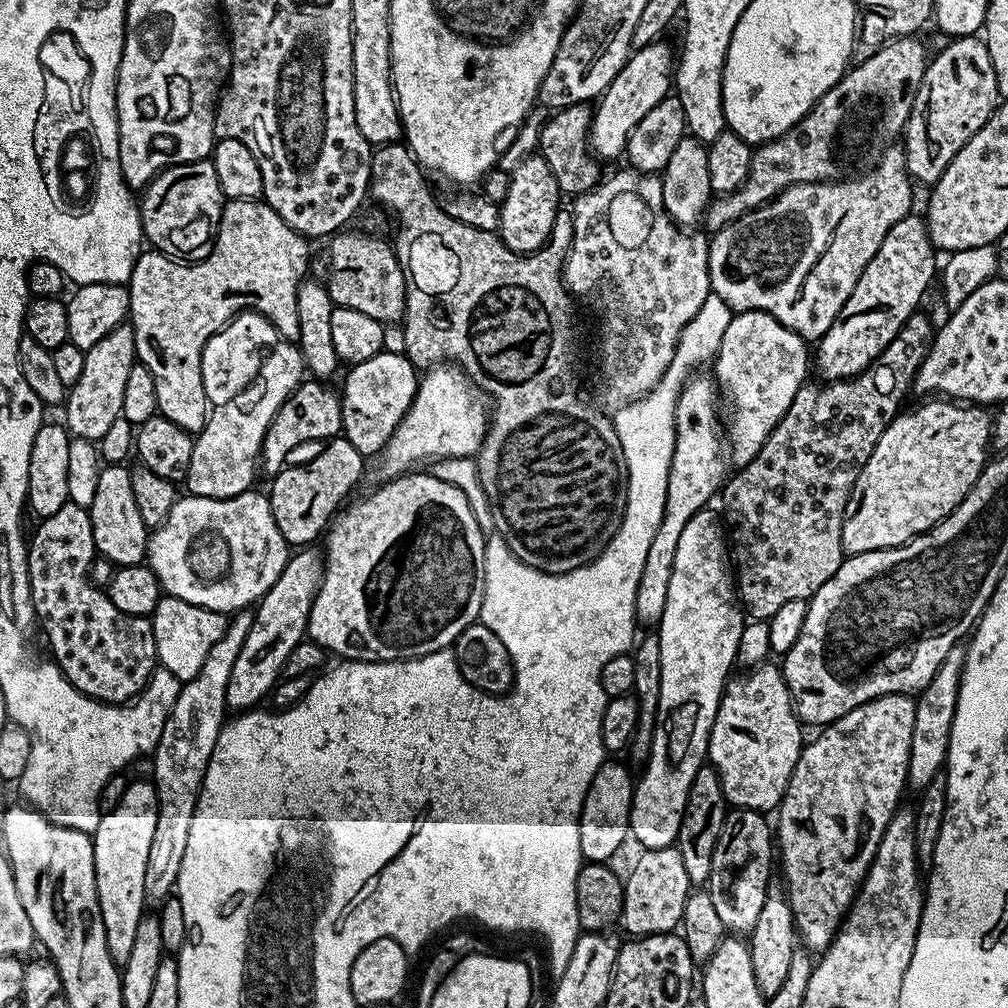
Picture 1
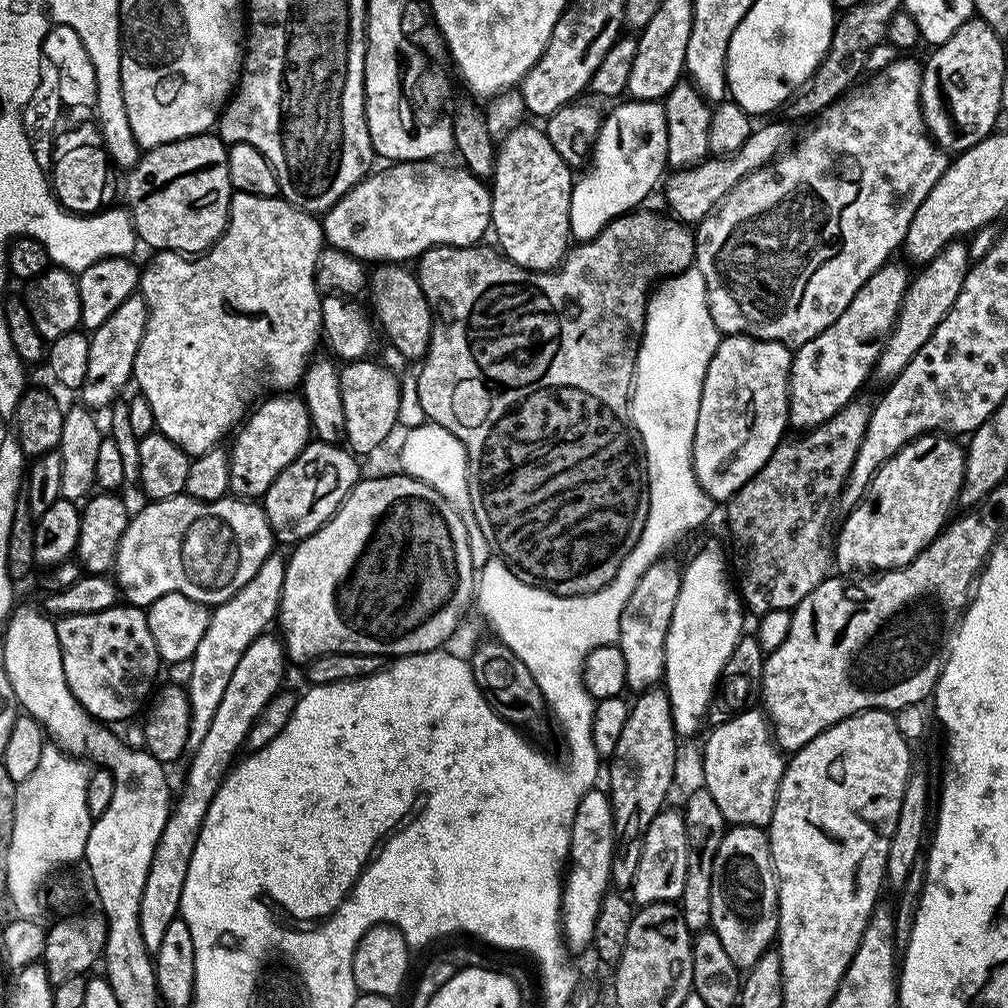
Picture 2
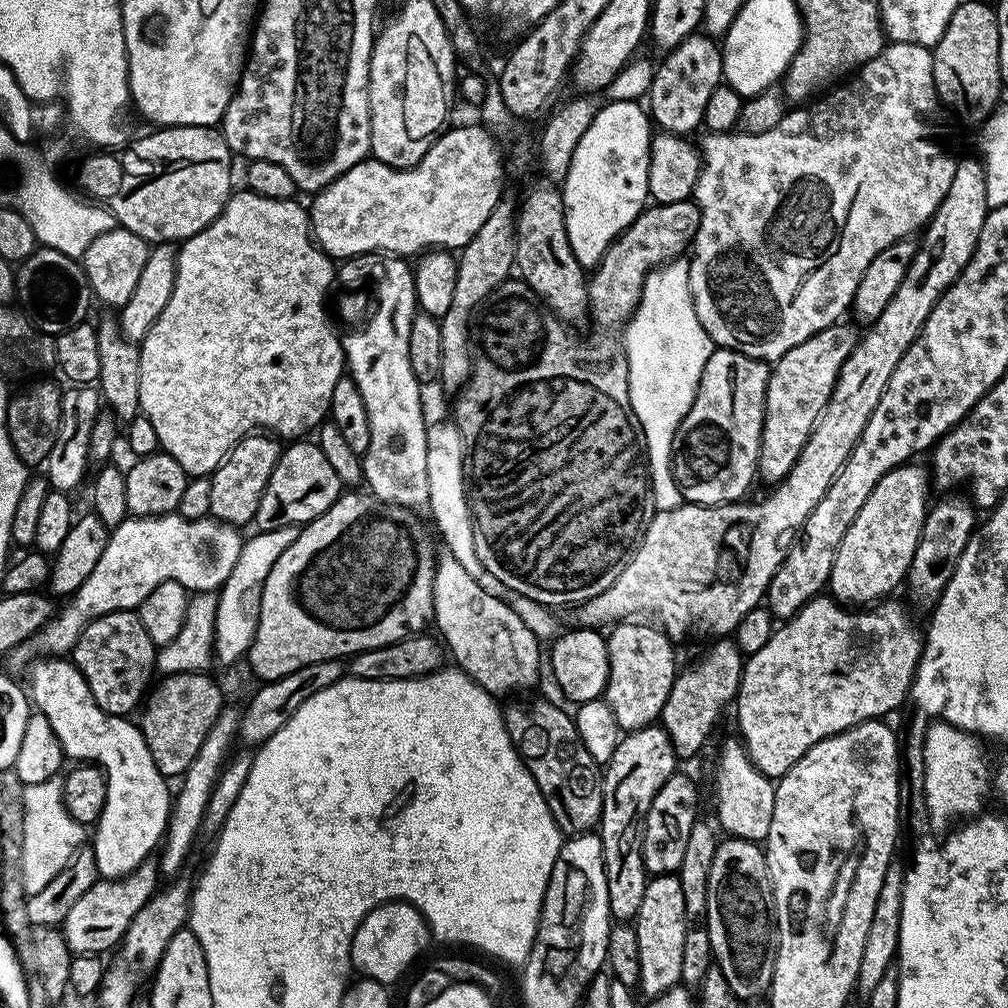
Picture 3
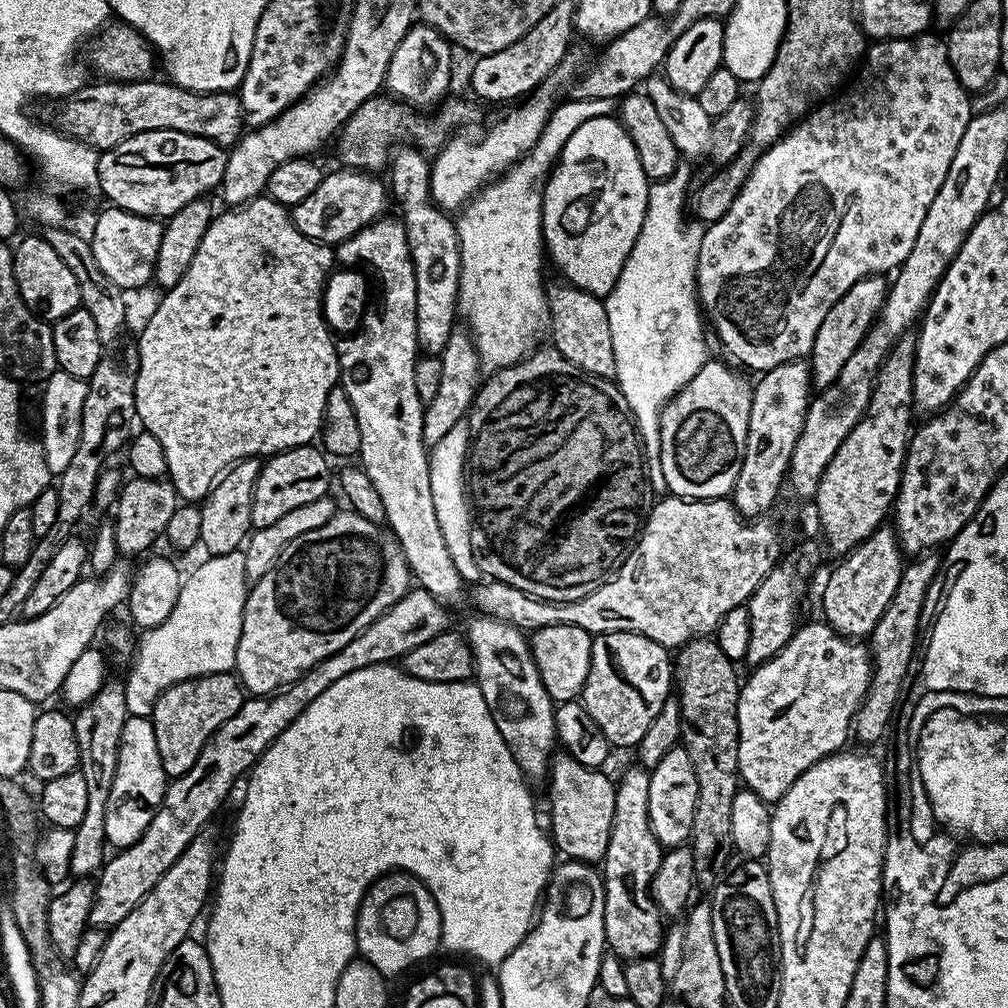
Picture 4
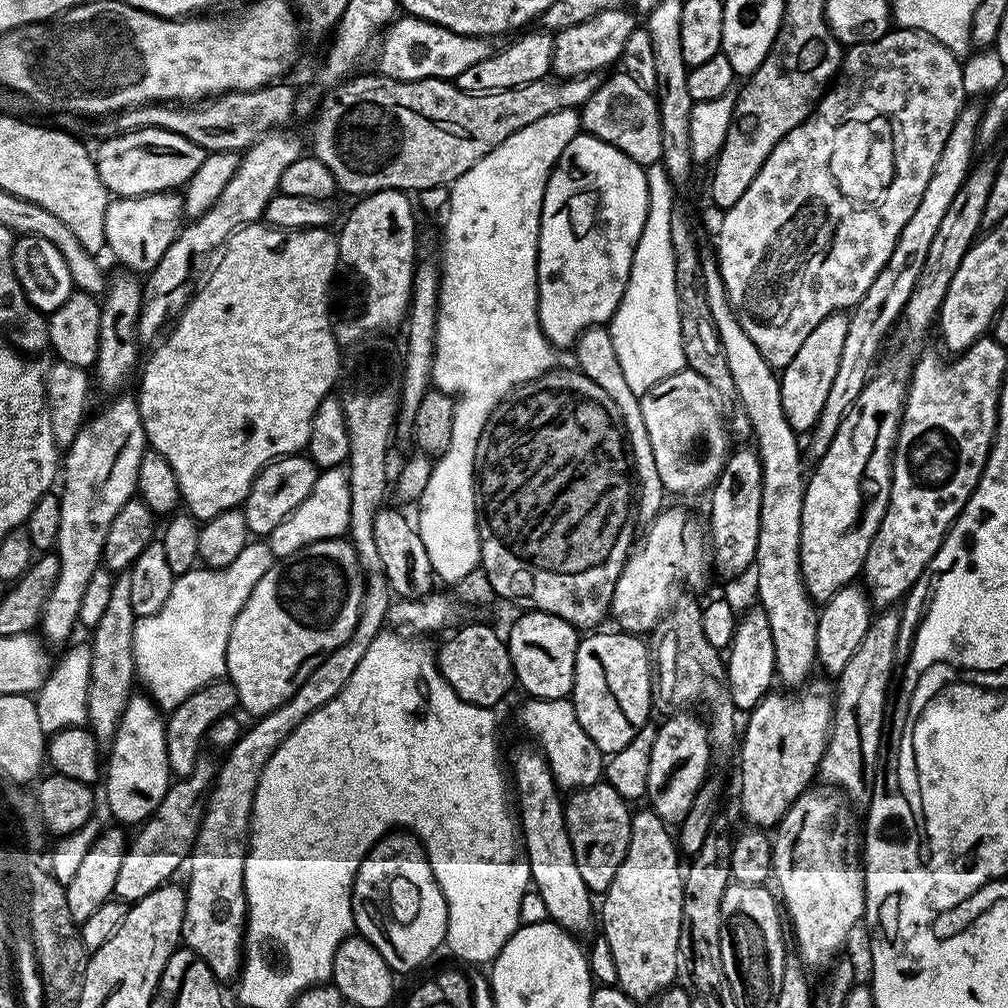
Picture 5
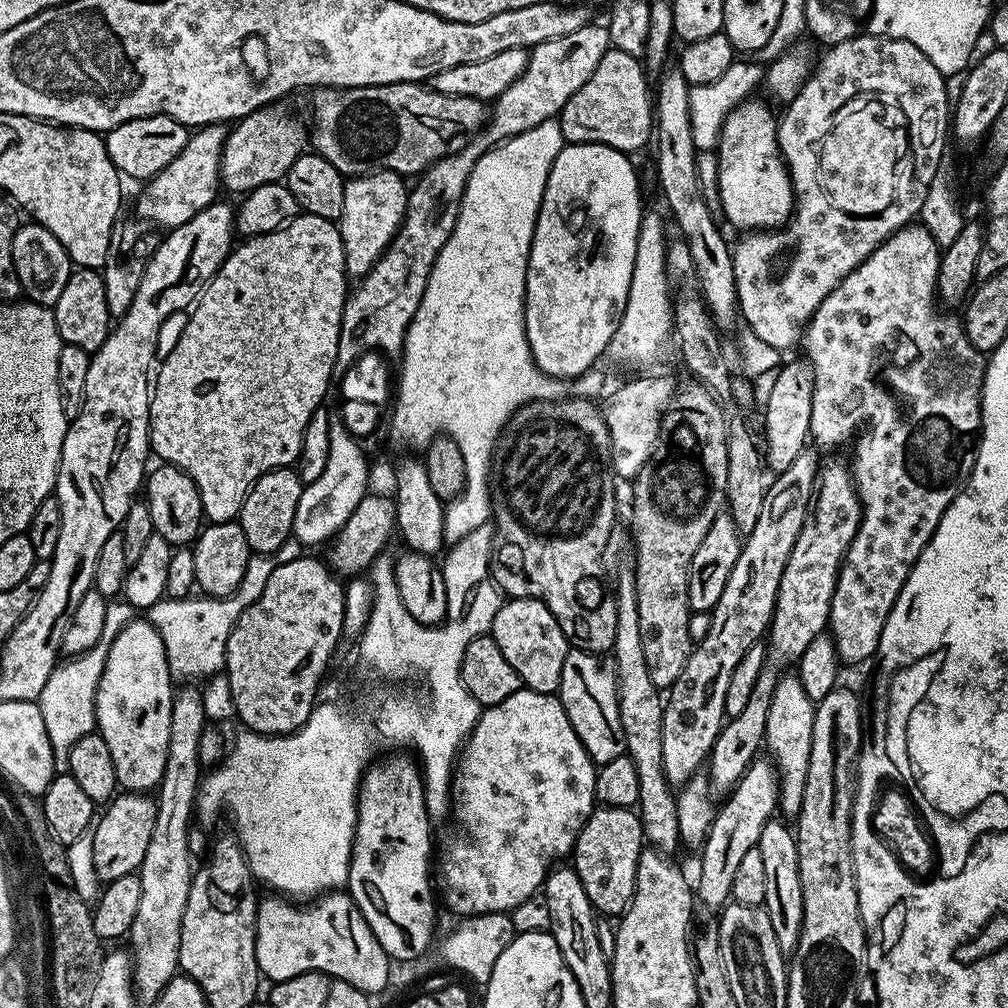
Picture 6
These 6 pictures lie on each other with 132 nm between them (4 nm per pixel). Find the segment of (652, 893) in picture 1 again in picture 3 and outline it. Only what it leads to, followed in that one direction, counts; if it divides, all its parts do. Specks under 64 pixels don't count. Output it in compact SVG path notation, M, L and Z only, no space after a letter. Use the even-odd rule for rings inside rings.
M677 774L670 777L654 794L654 802L650 802L650 810L644 823L644 845L642 858L644 869L649 875L673 875L679 873L682 857L690 838L690 830L698 818L696 807L700 804L700 796L696 793L696 784L688 776Z

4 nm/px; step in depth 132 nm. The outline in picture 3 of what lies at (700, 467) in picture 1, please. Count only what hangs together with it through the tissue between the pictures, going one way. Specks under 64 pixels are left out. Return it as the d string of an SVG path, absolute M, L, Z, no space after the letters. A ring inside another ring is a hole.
M621 622L607 633L606 639L610 674L603 699L608 701L610 710L614 710L621 730L647 728L659 717L678 675L673 641L663 630L648 622Z

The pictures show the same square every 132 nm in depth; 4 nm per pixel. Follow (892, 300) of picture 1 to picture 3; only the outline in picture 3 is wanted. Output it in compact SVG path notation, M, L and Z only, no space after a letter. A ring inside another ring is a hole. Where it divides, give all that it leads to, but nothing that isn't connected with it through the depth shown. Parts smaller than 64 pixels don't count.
M837 322L829 328L823 328L818 334L806 338L806 342L794 346L794 350L786 350L786 354L782 354L782 358L771 365L766 388L766 410L764 429L760 439L760 457L756 463L759 479L761 481L764 479L768 486L779 484L786 478L786 474L790 474L790 470L798 462L798 454L802 454L802 446L806 446L810 434L816 429L816 423L826 402L830 402L830 394L834 390L838 374L846 358L850 358L858 339L858 331L856 332L855 328L857 325L844 323Z

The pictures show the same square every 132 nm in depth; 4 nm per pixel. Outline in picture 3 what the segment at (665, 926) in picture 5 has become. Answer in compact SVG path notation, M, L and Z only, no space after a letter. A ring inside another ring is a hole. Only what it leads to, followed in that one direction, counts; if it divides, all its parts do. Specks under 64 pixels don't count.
M649 726L634 728L621 735L614 758L603 769L604 801L598 835L604 851L608 905L613 921L635 921L638 906L642 906L642 894L646 894L650 879L642 858L646 814L650 810L650 802L654 802L654 794L662 790L670 777L677 775L676 764L678 757L668 731L662 726Z

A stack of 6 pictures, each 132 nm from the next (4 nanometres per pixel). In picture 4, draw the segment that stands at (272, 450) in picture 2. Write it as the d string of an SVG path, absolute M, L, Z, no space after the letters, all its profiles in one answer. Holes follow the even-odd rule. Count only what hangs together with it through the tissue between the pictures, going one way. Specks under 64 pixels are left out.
M256 458L238 460L209 490L199 505L202 514L202 534L199 547L205 548L208 556L230 554L237 551L247 541L252 526L252 503L254 502L254 486L262 467Z

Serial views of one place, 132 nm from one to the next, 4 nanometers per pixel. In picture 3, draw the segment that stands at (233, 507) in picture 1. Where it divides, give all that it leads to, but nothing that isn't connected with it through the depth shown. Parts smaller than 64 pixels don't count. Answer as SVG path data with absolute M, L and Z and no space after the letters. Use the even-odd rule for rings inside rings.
M169 514L123 520L111 529L106 550L102 550L102 558L98 558L98 566L94 566L90 578L72 593L65 603L69 604L61 607L36 633L34 643L53 657L63 657L71 653L89 620L139 609L150 590L162 582L173 580L192 594L218 590L226 578L230 578L234 562L238 562L245 542L240 532L237 525L224 524L208 516L191 520L179 514Z

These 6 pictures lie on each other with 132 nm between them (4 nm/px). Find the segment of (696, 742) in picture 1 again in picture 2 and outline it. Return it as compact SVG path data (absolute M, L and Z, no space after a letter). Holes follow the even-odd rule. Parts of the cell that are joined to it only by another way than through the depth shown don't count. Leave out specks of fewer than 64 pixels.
M708 544L701 552L693 554L692 561L685 563L680 573L678 602L674 602L674 614L666 634L662 681L680 738L692 736L700 727L705 727L708 707L724 676L724 666L745 631L746 612L730 579L729 568L723 550L716 544Z

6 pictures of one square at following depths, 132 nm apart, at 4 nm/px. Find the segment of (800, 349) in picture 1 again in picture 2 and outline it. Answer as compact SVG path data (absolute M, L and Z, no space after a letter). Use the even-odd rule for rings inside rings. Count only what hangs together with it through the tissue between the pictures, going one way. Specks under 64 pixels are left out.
M725 335L721 339L719 346L716 348L714 358L710 358L710 366L706 370L706 378L702 386L702 398L698 406L698 426L694 426L694 442L692 443L692 465L694 466L694 474L696 481L702 486L702 490L706 490L706 494L710 494L713 501L727 502L731 500L734 493L754 474L758 474L758 470L762 470L762 466L770 458L770 454L774 454L774 450L785 439L786 432L784 428L789 427L788 423L788 379L790 378L790 370L792 369L793 349L788 345L778 342L777 340L756 340L753 336L729 336Z

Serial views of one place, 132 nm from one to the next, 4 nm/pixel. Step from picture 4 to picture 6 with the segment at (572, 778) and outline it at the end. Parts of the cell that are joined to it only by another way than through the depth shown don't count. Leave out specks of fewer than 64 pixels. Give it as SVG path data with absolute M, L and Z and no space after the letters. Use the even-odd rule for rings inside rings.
M607 806L593 807L590 818L578 834L576 847L570 853L570 860L582 882L582 890L586 890L586 898L590 898L590 902L597 913L608 918L619 918L624 915L636 893L638 858L645 847L644 826L640 822L639 815L633 809L609 808Z

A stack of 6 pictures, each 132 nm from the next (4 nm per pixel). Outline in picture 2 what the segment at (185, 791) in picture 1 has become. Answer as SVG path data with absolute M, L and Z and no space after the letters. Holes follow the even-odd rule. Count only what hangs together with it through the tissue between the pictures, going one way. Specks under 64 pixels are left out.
M273 554L268 556L262 566L258 570L258 574L254 574L254 578L250 578L250 582L246 582L246 586L242 586L242 590L238 590L226 602L215 605L211 609L208 625L206 626L206 634L202 634L202 642L198 642L198 650L193 654L192 669L186 677L186 691L188 693L190 718L189 718L189 749L195 750L202 742L202 737L206 734L206 729L210 727L210 722L214 718L215 712L218 711L218 702L222 702L222 693L226 691L226 686L230 682L234 670L238 666L238 662L242 659L242 654L246 654L246 646L250 646L250 642L254 642L260 636L265 635L268 623L277 619L280 610L280 599L282 598L282 582L286 578L286 560L282 555Z

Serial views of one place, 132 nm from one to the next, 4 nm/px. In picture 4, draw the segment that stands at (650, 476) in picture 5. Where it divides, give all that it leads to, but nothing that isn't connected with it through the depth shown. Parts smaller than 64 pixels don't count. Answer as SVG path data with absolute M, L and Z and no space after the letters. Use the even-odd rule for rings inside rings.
M549 283L548 314L550 317L550 344L558 349L578 370L588 376L600 376L603 380L612 380L616 375L614 362L614 338L610 338L610 318L601 297L576 288L573 284Z

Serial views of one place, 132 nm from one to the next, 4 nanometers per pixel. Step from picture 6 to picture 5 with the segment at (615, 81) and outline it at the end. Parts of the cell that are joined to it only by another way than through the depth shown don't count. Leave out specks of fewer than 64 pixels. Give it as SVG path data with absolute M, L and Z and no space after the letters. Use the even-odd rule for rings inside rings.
M617 71L616 96L607 90L601 90L589 98L586 108L592 111L586 120L592 123L591 135L614 142L618 150L622 150L634 162L642 166L659 165L664 151L662 150L662 122L660 121L660 105L651 91L642 87L636 78L627 72Z

